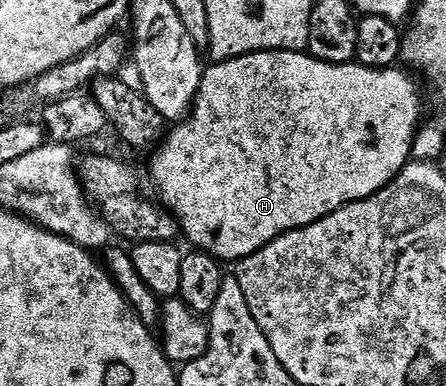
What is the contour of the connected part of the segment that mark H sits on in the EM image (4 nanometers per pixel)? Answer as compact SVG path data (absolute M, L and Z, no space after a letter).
M260 50L226 62L213 62L204 67L201 87L193 102L191 113L176 123L166 133L161 145L152 151L153 159L149 162L150 175L148 174L152 189L155 194L157 189L156 197L161 205L177 219L180 233L183 238L185 234L190 247L202 250L204 254L210 254L222 263L236 264L241 259L259 252L259 248L271 244L271 240L303 228L307 224L315 224L315 220L323 220L323 216L379 192L407 165L413 153L413 137L417 135L423 121L423 94L422 91L421 94L417 91L417 86L412 80L414 81L401 68L376 70L370 66L360 65L356 61L331 64L312 58L308 52L300 50Z

